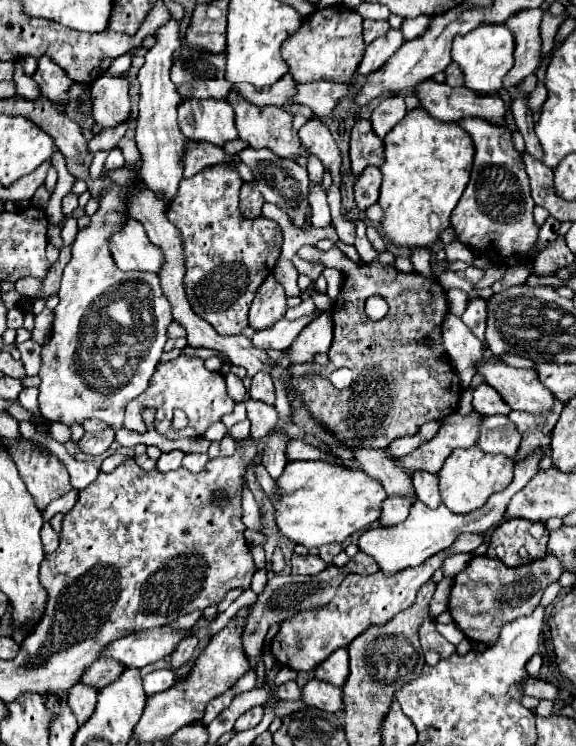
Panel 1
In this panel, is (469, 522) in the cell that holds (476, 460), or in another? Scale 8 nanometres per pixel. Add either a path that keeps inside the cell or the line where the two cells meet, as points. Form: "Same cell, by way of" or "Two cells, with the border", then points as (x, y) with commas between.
Two cells, with the border (444, 503), (444, 506), (447, 506), (450, 512), (467, 514), (468, 512), (476, 511), (476, 508), (481, 508), (490, 496), (501, 492)

